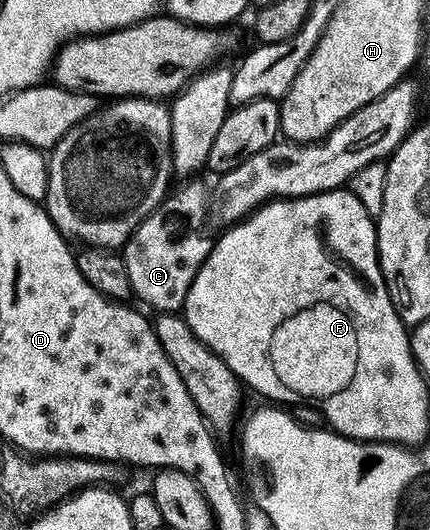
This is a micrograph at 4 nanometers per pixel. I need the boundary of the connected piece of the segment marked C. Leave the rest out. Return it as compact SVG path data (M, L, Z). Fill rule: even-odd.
M201 178L184 181L181 192L174 191L138 224L123 246L123 259L127 278L131 278L133 296L150 304L161 314L177 314L184 309L195 274L201 263L209 257L210 241L205 241L193 228L205 224L205 211L209 208L209 188Z

